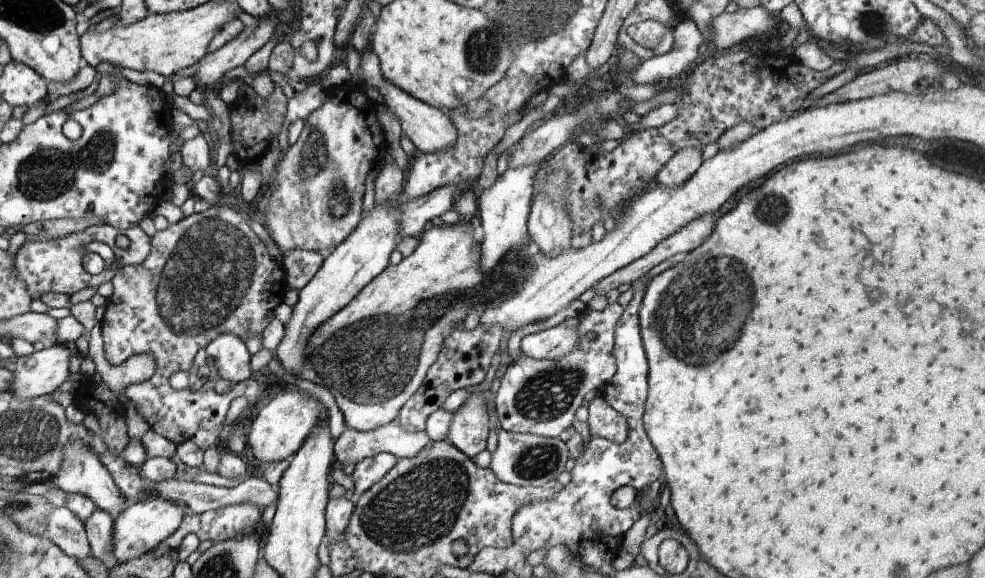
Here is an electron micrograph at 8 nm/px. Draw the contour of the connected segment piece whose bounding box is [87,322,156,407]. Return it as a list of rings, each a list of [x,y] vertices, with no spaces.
[[[100,322],[89,332],[87,342],[89,344],[88,355],[94,360],[96,371],[123,407],[126,406],[126,402],[130,401],[122,394],[124,388],[146,382],[146,380],[154,377],[156,364],[154,364],[154,356],[150,352],[134,355],[119,366],[112,366],[112,364],[107,363]]]

